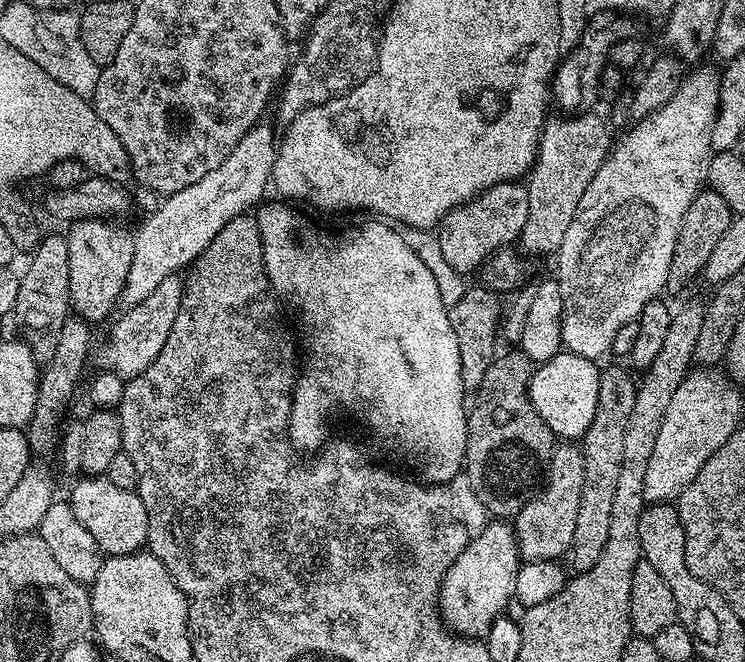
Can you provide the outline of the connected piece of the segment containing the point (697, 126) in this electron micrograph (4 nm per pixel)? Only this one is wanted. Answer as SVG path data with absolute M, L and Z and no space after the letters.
M700 68L697 72L692 72L683 77L670 102L662 106L654 114L650 114L645 120L635 123L619 137L618 143L609 152L604 165L594 174L590 186L586 186L586 194L582 194L582 202L578 202L578 210L574 210L574 218L570 221L570 227L562 237L562 246L559 252L555 253L556 273L554 279L558 287L562 290L562 338L564 348L569 352L578 354L587 360L599 361L600 356L608 356L612 350L612 343L618 330L626 326L626 322L636 322L640 319L642 310L646 310L646 302L657 299L668 286L668 275L670 274L670 258L674 258L674 242L678 242L678 230L682 230L682 218L686 218L686 210L690 210L690 202L705 187L708 178L708 162L714 155L712 147L712 131L714 122L718 118L720 109L720 72L712 68Z

